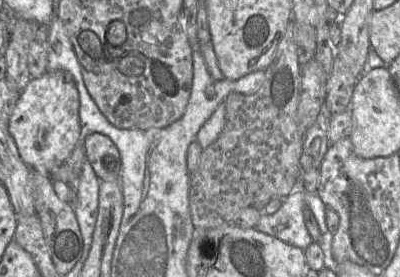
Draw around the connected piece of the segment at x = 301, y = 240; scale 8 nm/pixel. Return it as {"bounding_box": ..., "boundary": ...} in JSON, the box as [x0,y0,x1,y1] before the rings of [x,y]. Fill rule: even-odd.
{"bounding_box":[255,191,327,250],"boundary":[[[306,191],[291,192],[282,200],[281,207],[275,213],[262,214],[255,228],[264,234],[305,250],[313,242],[303,219],[303,210],[307,207],[315,217],[321,235],[327,233],[326,206],[316,192]],[[276,225],[284,225],[284,229],[274,230]]]}

